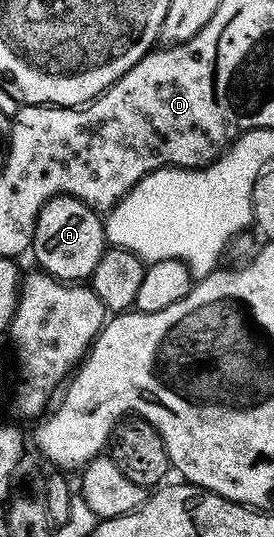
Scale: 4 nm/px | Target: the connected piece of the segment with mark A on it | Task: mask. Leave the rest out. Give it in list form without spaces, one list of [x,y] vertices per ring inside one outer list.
[[[53,197],[40,211],[34,228],[32,254],[43,273],[67,283],[85,282],[94,274],[100,255],[108,248],[103,218],[79,197]]]

